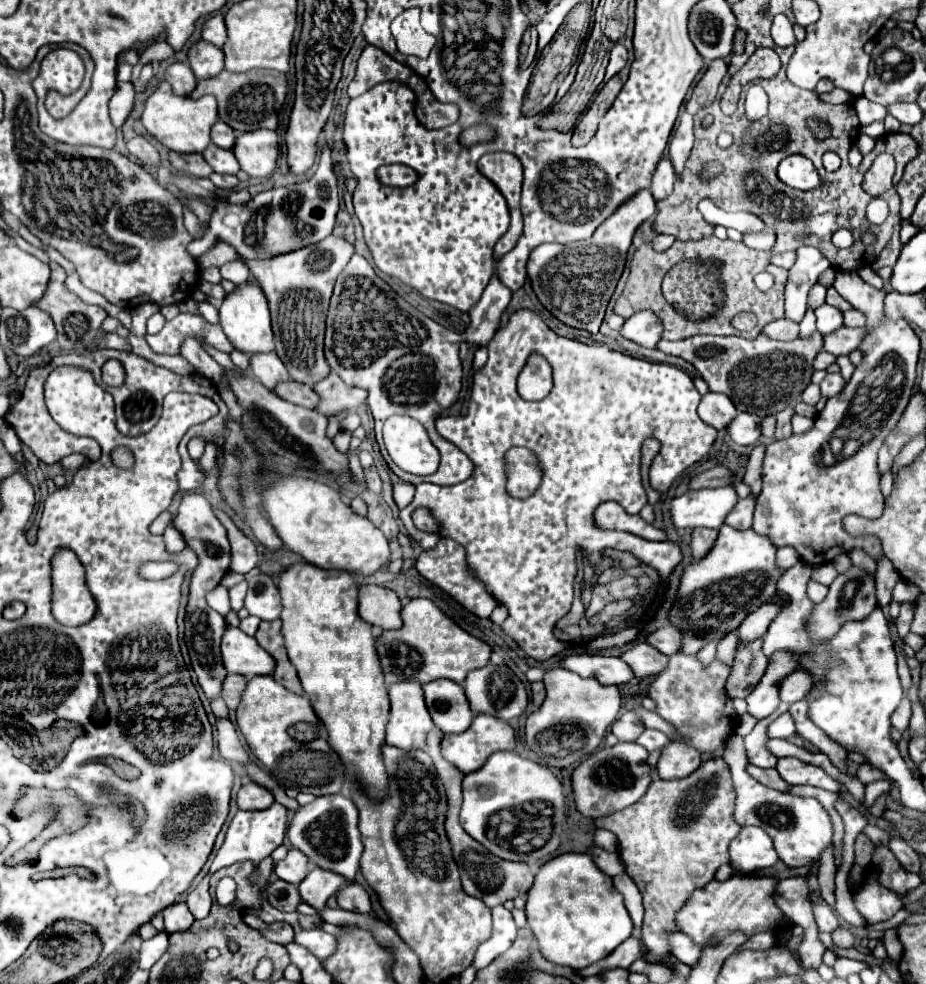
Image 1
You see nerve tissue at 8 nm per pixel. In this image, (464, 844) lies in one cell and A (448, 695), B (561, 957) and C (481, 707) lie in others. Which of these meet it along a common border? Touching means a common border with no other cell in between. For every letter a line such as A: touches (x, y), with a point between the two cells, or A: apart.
A: touches (439, 729)
B: touches (532, 885)
C: apart

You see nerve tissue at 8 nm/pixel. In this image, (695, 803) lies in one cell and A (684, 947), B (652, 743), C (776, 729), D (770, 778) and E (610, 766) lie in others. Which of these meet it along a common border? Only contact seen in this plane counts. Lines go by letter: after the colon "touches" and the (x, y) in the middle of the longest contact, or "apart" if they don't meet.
A: touches (668, 939)
B: apart
C: apart
D: apart
E: touches (625, 807)

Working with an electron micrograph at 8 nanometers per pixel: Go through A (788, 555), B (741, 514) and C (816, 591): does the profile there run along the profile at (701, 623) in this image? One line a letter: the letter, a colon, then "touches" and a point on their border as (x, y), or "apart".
A: touches (776, 561)
B: touches (735, 528)
C: apart

